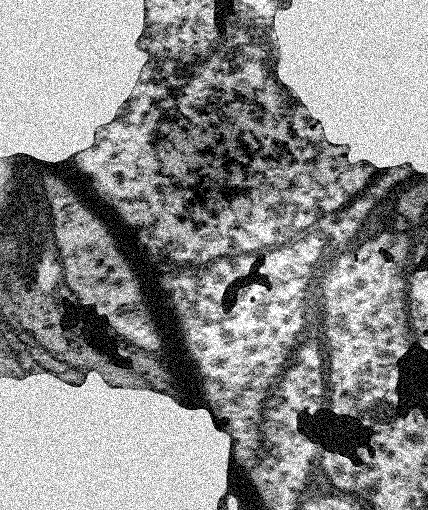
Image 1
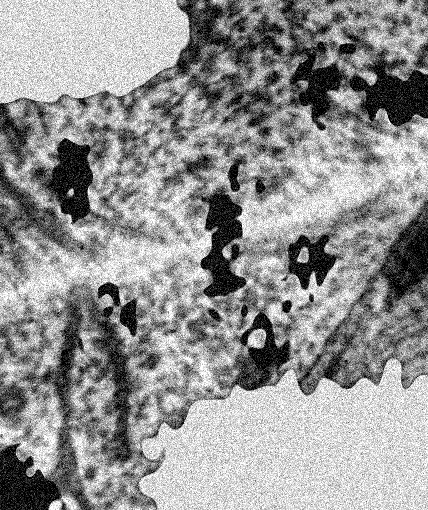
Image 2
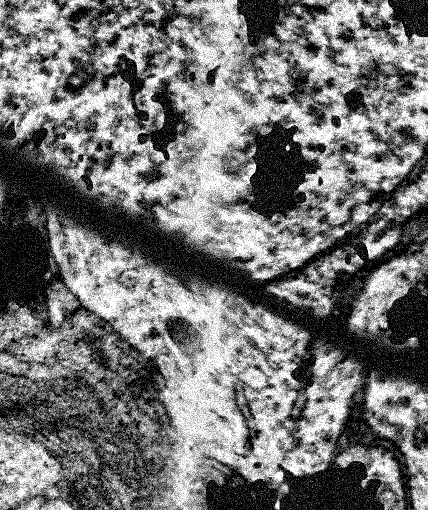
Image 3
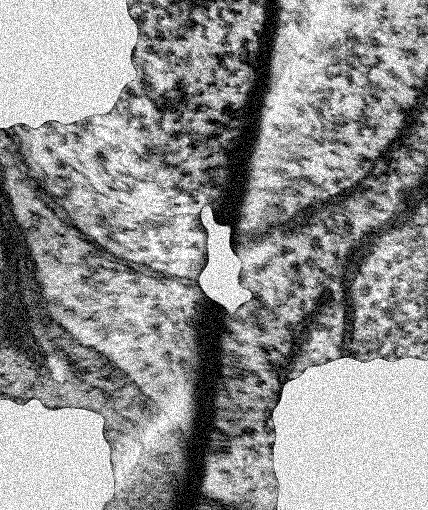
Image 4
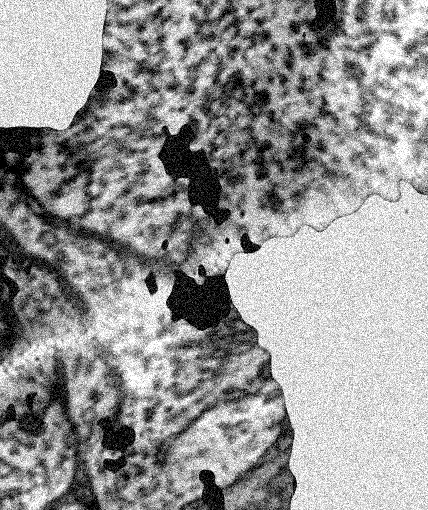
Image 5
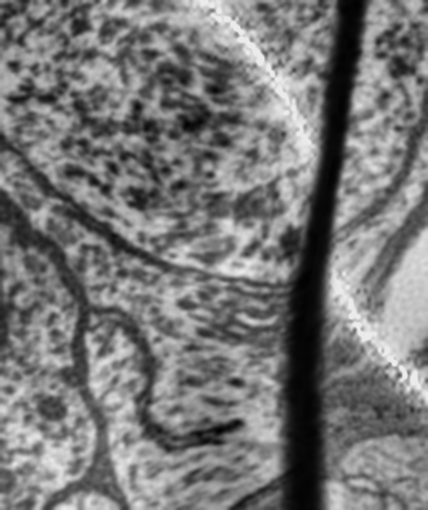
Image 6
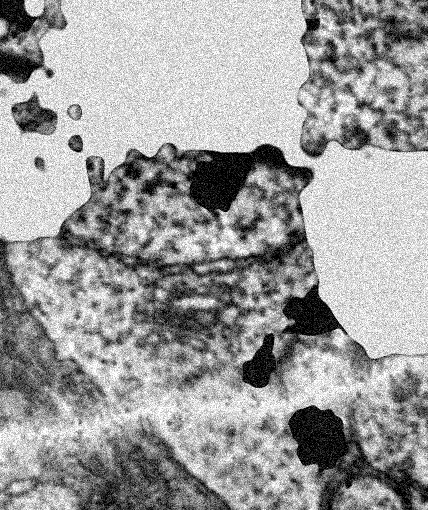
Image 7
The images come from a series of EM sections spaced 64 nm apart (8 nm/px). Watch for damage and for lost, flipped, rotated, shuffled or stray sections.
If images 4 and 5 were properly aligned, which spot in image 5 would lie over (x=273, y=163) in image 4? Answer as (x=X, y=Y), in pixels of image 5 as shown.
(x=145, y=181)

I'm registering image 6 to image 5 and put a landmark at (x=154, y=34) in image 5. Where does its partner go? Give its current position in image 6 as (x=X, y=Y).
(x=123, y=17)

